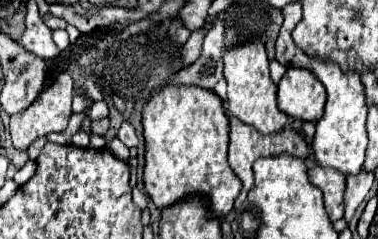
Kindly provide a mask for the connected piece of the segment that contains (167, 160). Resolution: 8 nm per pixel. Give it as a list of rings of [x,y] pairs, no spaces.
[[[167,85],[161,91],[153,93],[143,109],[143,137],[145,137],[145,171],[143,183],[151,201],[159,207],[171,207],[191,195],[199,195],[209,205],[211,217],[229,215],[233,203],[241,191],[241,181],[231,171],[227,163],[227,145],[229,145],[229,119],[225,115],[221,99],[207,89],[197,85]]]

